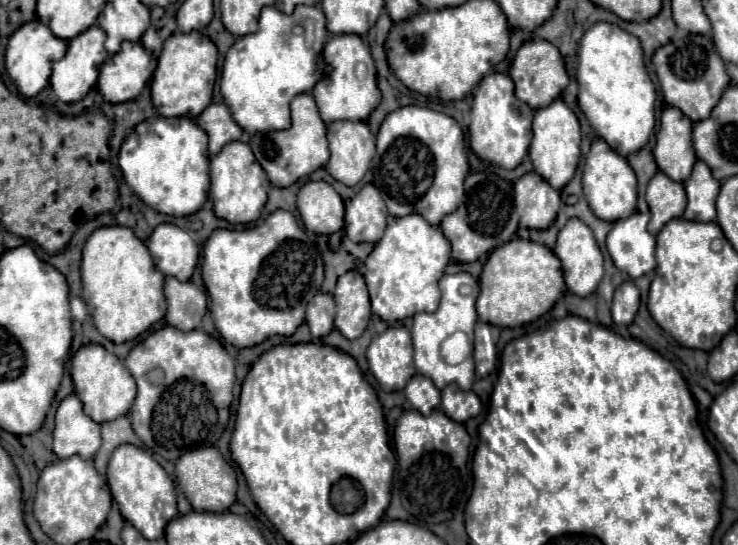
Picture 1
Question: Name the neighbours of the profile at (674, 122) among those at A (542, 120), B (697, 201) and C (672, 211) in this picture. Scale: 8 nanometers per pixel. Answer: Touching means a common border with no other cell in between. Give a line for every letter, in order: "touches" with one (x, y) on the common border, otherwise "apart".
A: apart
B: touches (691, 170)
C: touches (670, 177)

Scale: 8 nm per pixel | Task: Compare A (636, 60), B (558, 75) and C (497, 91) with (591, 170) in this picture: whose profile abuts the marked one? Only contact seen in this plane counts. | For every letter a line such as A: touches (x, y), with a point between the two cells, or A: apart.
A: touches (611, 147)
B: apart
C: apart

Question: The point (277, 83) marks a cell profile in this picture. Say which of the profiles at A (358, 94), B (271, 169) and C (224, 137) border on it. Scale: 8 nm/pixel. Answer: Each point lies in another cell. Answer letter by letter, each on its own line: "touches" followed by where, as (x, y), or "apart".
A: touches (322, 52)
B: touches (290, 117)
C: touches (234, 119)

